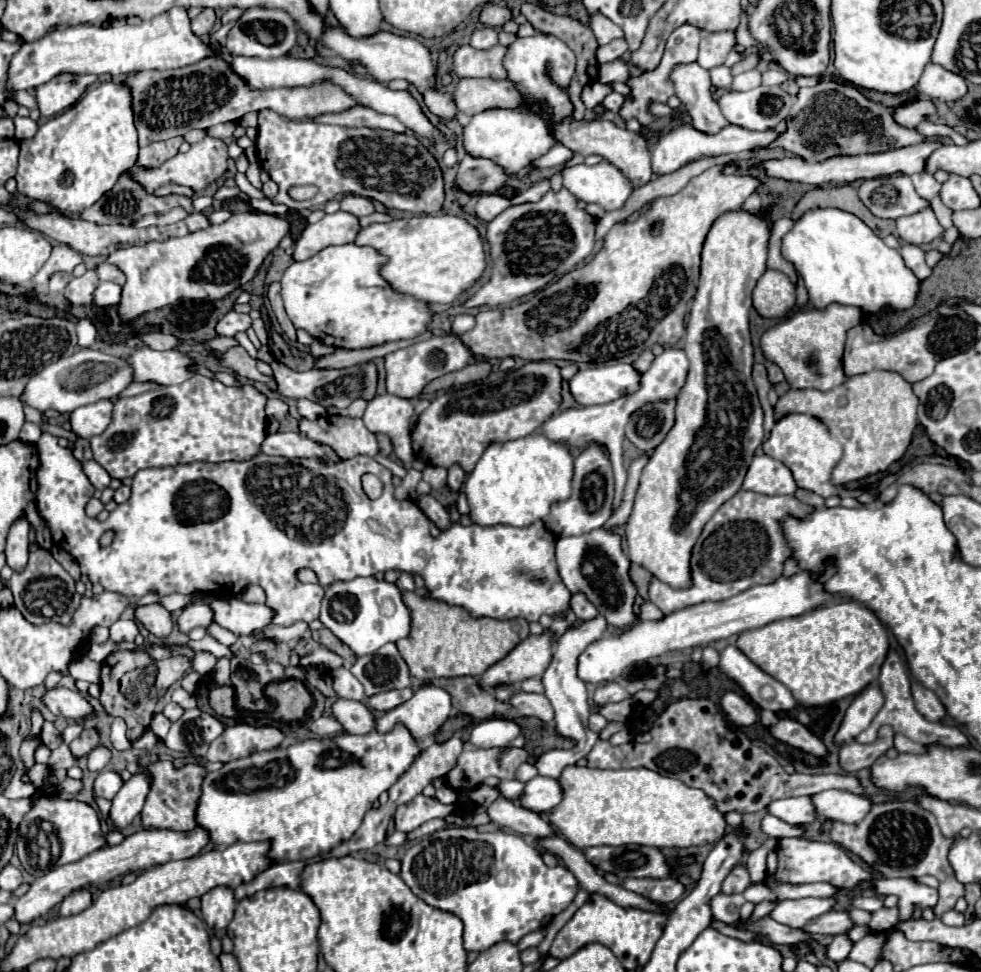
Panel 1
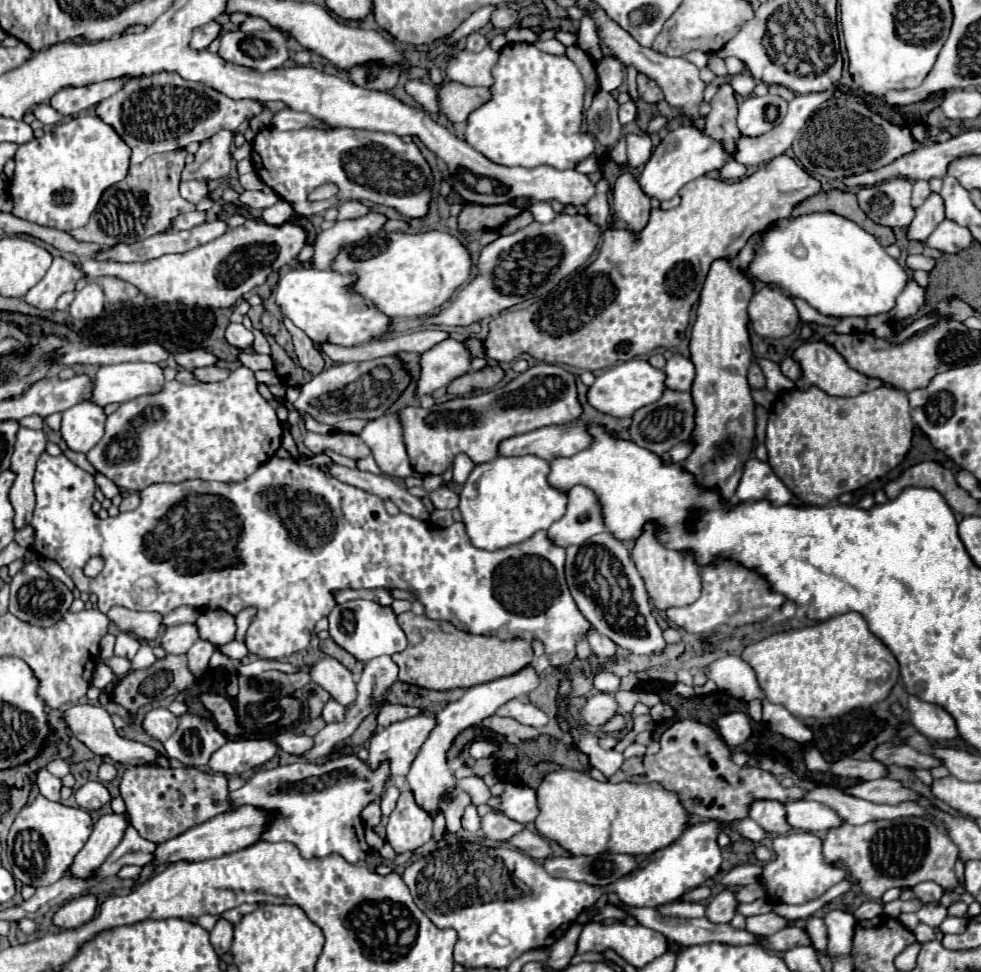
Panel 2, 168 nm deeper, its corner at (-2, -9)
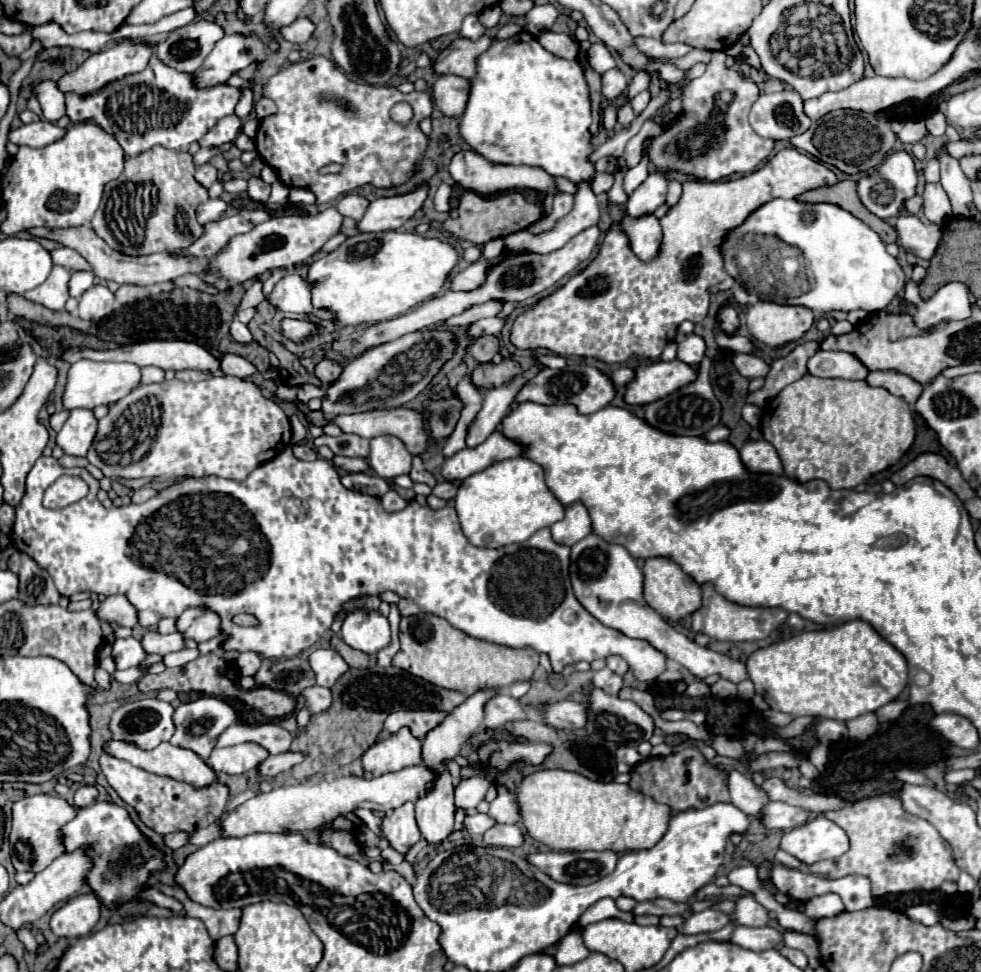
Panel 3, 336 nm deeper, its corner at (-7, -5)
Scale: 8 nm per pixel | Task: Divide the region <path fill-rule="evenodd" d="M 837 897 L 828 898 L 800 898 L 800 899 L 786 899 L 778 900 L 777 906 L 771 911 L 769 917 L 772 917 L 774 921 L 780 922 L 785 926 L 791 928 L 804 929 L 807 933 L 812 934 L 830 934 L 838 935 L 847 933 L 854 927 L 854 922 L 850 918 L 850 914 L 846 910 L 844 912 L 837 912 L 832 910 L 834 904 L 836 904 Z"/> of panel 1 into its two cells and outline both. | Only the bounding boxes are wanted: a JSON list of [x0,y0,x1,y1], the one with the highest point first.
[[769,897,837,929],[803,910,854,935]]

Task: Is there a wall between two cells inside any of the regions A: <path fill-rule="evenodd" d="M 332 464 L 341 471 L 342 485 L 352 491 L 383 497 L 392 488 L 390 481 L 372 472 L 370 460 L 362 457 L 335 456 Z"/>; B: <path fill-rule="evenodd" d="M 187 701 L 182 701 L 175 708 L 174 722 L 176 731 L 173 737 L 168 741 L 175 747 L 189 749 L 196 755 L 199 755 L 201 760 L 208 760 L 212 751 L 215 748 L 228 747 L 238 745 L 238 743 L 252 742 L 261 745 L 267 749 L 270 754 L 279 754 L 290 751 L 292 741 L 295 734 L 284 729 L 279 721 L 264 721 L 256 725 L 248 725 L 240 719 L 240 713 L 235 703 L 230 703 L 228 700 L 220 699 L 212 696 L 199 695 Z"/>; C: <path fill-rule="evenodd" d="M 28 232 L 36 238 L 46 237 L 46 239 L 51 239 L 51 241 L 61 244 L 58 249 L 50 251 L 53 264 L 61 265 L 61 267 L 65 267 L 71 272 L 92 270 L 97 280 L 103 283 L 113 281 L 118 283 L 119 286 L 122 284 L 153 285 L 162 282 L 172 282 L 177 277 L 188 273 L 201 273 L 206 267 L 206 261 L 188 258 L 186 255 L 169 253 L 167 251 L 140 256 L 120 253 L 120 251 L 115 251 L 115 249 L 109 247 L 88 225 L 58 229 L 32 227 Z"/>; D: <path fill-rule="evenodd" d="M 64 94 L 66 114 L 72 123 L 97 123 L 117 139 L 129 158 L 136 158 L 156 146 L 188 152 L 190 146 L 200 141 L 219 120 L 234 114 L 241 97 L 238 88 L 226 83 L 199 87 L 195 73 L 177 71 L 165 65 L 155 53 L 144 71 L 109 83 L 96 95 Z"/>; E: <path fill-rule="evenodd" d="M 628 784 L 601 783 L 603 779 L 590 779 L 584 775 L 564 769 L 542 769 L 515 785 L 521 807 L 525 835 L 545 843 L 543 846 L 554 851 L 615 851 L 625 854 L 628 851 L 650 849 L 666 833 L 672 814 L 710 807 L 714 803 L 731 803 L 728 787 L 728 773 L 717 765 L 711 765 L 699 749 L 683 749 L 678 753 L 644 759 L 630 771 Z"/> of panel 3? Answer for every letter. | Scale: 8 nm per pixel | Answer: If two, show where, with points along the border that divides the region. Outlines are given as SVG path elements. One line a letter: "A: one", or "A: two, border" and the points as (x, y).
A: two, border (370, 471), (344, 471), (341, 473)
B: two, border (239, 718), (218, 737), (215, 743), (216, 747)
C: two, border (61, 246), (74, 248), (90, 264), (92, 269)
D: one
E: two, border (628, 784), (630, 787), (647, 794), (656, 802), (666, 804), (672, 813)

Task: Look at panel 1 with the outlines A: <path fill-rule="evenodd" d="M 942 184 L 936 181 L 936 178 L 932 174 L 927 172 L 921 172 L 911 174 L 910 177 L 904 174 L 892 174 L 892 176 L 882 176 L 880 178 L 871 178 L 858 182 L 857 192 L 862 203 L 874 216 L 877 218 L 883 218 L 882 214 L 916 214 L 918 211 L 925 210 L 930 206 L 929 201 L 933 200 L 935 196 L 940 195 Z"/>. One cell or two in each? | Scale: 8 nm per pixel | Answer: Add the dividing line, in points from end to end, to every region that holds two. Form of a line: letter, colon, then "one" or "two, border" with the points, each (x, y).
A: two, border (909, 177), (915, 191), (928, 201)

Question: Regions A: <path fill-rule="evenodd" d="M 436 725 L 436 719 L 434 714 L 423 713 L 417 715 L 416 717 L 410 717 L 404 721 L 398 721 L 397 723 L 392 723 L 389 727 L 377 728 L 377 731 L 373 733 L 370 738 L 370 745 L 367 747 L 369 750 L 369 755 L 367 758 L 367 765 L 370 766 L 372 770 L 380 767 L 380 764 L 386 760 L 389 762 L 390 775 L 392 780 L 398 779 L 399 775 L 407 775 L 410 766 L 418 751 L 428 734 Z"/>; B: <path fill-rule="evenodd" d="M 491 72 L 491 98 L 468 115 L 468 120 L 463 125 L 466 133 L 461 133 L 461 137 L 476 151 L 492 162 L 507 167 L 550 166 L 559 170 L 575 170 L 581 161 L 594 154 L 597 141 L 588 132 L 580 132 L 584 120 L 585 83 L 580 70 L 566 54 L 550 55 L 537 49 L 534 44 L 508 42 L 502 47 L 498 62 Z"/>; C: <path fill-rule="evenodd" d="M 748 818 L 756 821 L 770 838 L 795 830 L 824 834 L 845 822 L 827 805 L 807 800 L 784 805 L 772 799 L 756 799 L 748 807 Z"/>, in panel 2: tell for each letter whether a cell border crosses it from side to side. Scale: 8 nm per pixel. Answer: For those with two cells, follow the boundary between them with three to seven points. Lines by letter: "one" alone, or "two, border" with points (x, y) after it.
A: one
B: one
C: two, border (785, 805), (785, 818), (787, 824), (793, 830)

